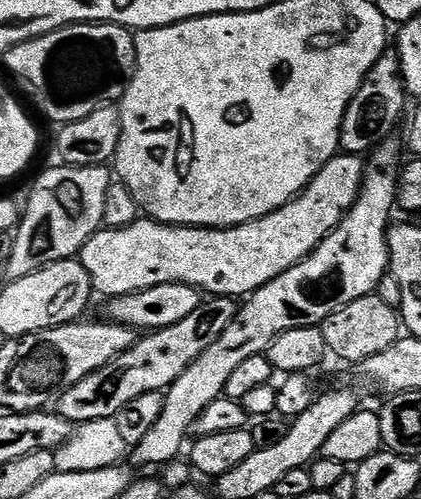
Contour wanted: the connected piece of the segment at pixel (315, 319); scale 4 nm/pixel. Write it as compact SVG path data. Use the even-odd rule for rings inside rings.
M396 134L388 135L378 147L368 152L357 200L335 230L306 259L299 261L299 265L287 269L287 273L279 273L275 281L267 281L267 285L248 296L238 306L235 321L223 329L223 337L219 337L207 353L200 355L185 370L183 377L165 392L159 421L155 421L155 426L139 445L131 448L135 466L160 468L174 462L180 456L177 454L181 446L182 451L186 446L199 413L203 413L211 401L224 396L231 372L247 361L247 357L266 354L279 333L287 333L287 329L320 327L321 322L331 317L331 313L343 309L343 305L351 305L351 301L376 292L379 281L389 271L389 232L394 222L397 183L401 180L403 166L403 143L397 138Z

